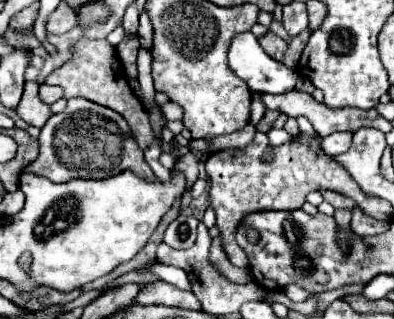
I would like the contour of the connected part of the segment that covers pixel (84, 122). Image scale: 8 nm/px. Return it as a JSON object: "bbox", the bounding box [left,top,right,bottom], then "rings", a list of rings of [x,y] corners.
{"bbox":[27,98,155,182],"rings":[[[71,98],[61,114],[55,114],[47,120],[39,134],[39,148],[41,152],[37,160],[27,166],[27,172],[37,172],[53,182],[67,182],[71,178],[79,178],[81,170],[89,170],[95,176],[101,174],[99,178],[107,174],[119,174],[121,170],[133,170],[145,180],[155,180],[155,174],[147,166],[143,150],[137,146],[125,118],[115,110],[95,104],[87,98]]]}

